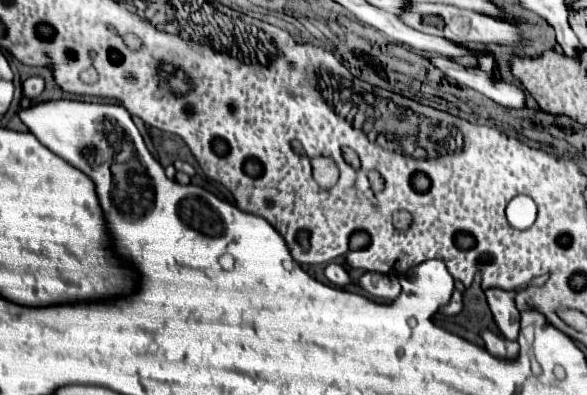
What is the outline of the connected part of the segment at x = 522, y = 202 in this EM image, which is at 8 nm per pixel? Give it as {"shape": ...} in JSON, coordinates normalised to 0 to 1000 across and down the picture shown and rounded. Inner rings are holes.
{"shape":[[[876,496],[865,522],[862,522],[862,547],[865,562],[882,577],[882,582],[896,582],[910,567],[915,549],[915,522],[903,496]]]}

